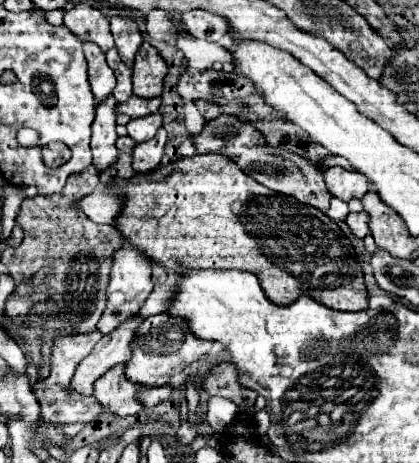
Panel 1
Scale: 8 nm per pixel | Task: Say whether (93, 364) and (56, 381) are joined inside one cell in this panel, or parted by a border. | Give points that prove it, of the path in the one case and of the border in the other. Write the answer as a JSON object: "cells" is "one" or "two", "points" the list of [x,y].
{"cells":"two","points":[[71,387],[71,380],[78,365],[89,356],[97,342],[104,335]]}

